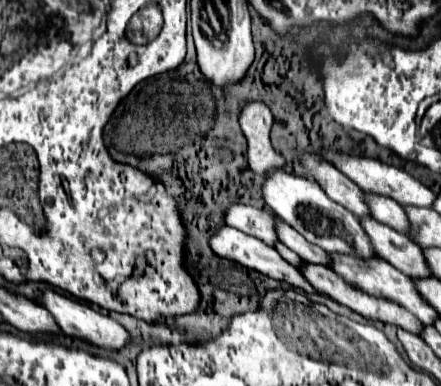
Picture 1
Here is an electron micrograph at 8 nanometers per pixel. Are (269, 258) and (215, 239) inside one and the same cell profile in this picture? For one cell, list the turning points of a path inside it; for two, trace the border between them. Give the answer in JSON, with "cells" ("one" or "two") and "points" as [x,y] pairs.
{"cells":"one","points":[[241,242]]}

